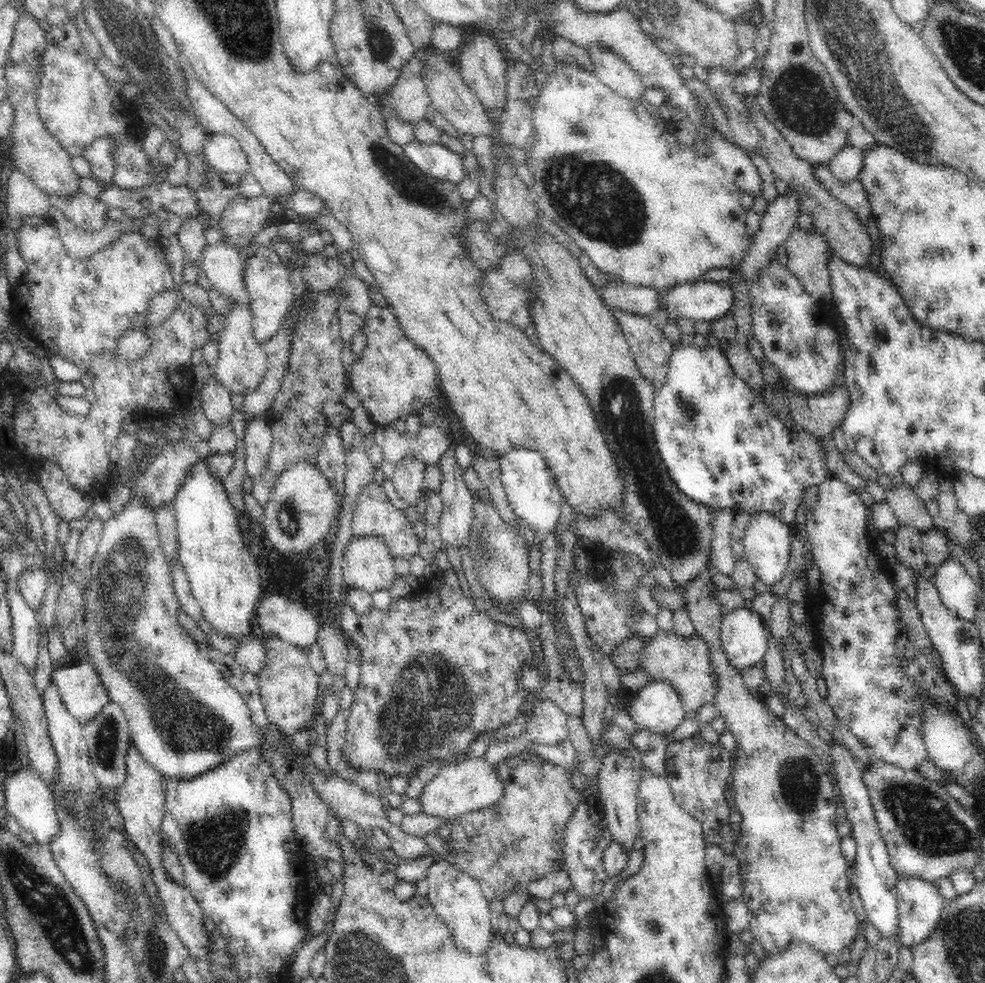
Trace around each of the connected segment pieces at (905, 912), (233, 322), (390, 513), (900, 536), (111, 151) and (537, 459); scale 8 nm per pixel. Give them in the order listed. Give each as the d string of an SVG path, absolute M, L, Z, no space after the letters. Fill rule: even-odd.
M898 876L896 888L900 922L900 942L898 945L912 948L921 944L928 936L932 935L934 929L938 928L942 909L949 901L942 898L936 884L916 876Z
M231 302L229 312L223 315L226 320L225 327L221 330L218 343L219 355L214 367L215 378L226 387L230 394L246 396L254 392L264 380L268 370L267 354L263 351L261 343L253 337L252 315L246 307Z
M377 480L359 493L353 508L354 516L351 524L353 537L378 536L387 542L392 556L408 560L419 554L419 548L424 540L416 534L415 524L406 520L405 513L392 504L380 485L379 480Z
M902 523L900 530L896 533L894 550L898 562L910 567L914 571L922 571L928 564L926 555L922 551L922 534L913 528Z
M111 134L100 136L81 154L87 160L94 179L111 184L117 173L117 144Z
M524 447L516 448L506 455L502 455L500 467L502 467L504 491L506 491L506 497L508 497L508 502L516 517L535 533L547 536L557 526L561 512L560 507L565 499L560 493L553 469L548 467L546 459L538 450Z

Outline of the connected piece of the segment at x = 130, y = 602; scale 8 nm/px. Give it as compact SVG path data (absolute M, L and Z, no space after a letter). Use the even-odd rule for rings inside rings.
M132 494L125 508L103 525L103 535L88 570L92 582L84 595L85 615L79 627L87 657L95 664L111 702L123 708L131 743L164 780L192 780L231 756L261 744L263 732L252 722L242 695L222 678L204 650L194 643L195 638L176 623L180 604L160 546L156 506L147 502L146 495Z

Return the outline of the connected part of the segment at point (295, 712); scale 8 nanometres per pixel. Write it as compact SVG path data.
M276 635L263 641L267 661L262 672L257 674L257 679L265 713L270 722L279 726L283 735L292 738L296 732L306 730L307 722L314 712L314 704L318 698L319 676L310 667L308 654L304 649L288 644Z

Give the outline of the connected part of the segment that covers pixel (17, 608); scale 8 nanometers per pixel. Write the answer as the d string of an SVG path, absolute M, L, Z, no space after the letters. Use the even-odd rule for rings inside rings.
M9 581L8 601L10 601L11 615L13 618L13 650L14 658L24 664L30 677L36 672L38 658L39 632L34 612L26 600L17 592L15 585Z

